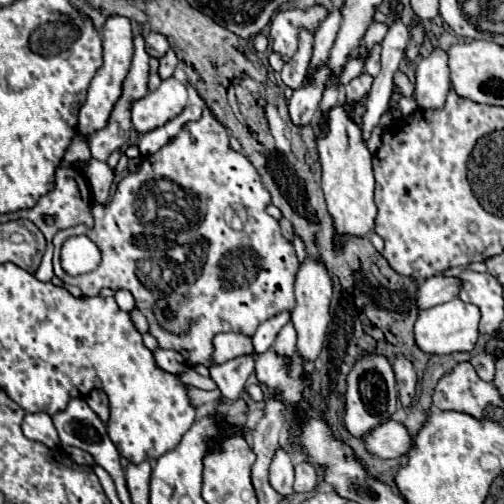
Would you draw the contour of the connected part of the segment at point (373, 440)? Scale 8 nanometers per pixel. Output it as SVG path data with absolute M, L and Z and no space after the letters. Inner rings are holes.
M385 420L365 438L365 446L379 458L401 458L413 448L409 430L397 420Z

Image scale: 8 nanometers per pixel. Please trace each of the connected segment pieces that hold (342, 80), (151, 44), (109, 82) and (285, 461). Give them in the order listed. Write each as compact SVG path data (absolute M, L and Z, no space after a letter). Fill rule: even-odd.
M353 56L353 58L345 64L345 68L343 68L343 72L341 72L341 76L339 76L339 84L345 86L345 84L351 82L353 78L357 78L359 74L363 74L363 68L365 68L365 60L359 60L359 56Z
M151 32L151 34L145 38L145 52L147 52L149 56L161 58L167 50L169 50L169 42L167 42L165 36Z
M113 16L105 22L103 26L103 66L97 70L95 78L89 84L89 92L87 92L87 100L83 104L83 108L79 110L79 122L77 122L77 132L83 138L89 138L93 132L101 130L107 126L109 114L115 106L115 102L121 96L121 88L123 88L123 80L127 78L129 66L131 66L131 58L133 58L133 34L131 34L131 24L127 18L121 16Z
M279 446L269 466L269 482L281 496L293 494L293 464L295 460L283 452L283 446Z

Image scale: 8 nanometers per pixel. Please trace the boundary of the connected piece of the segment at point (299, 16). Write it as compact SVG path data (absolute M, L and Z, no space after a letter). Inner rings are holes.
M315 4L309 10L279 10L269 26L269 36L273 40L271 50L277 52L283 62L291 60L291 56L297 52L299 44L299 28L307 28L309 32L315 32L319 24L327 18L327 10L323 4Z

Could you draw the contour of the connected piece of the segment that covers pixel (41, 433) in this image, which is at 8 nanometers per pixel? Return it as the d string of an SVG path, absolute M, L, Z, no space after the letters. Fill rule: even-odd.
M45 412L25 414L21 428L23 428L23 434L25 434L29 440L43 442L43 444L47 444L49 448L53 448L53 446L59 444L55 426L53 426L53 422L51 422L51 416L47 416Z

